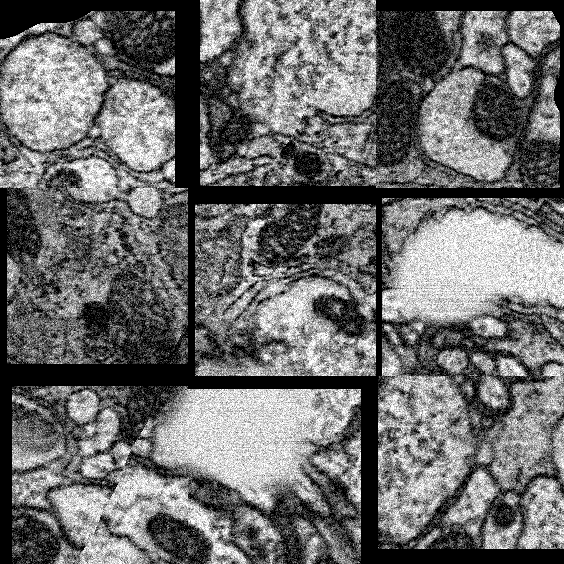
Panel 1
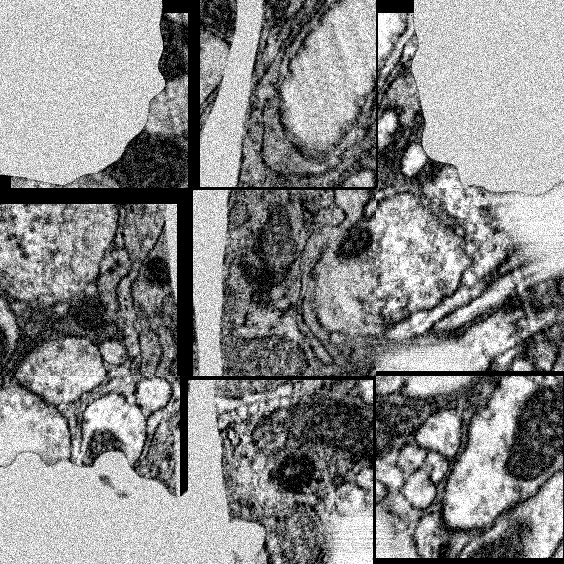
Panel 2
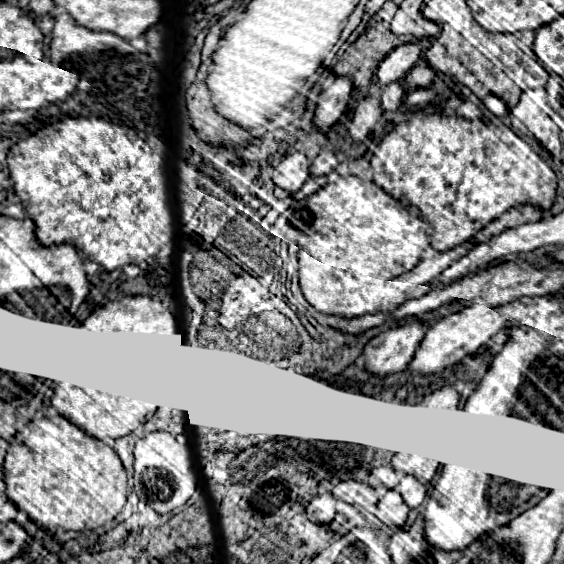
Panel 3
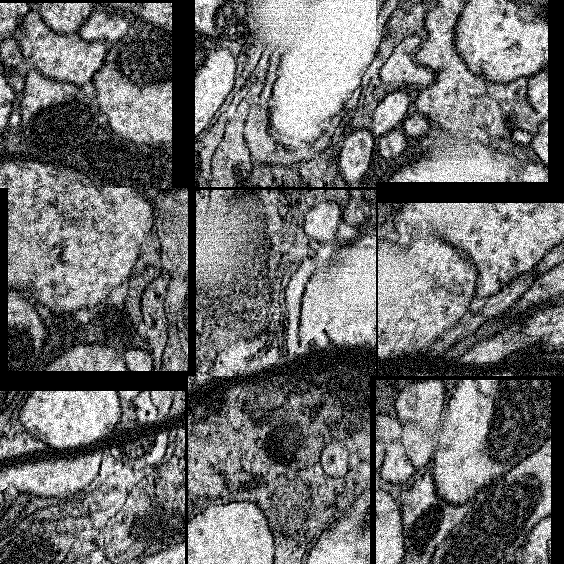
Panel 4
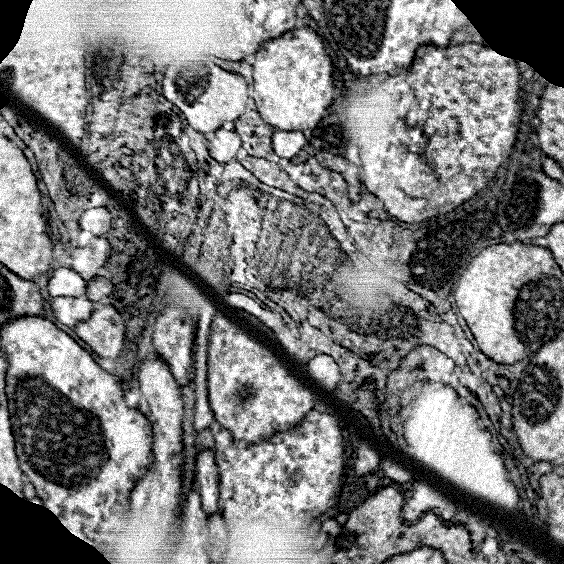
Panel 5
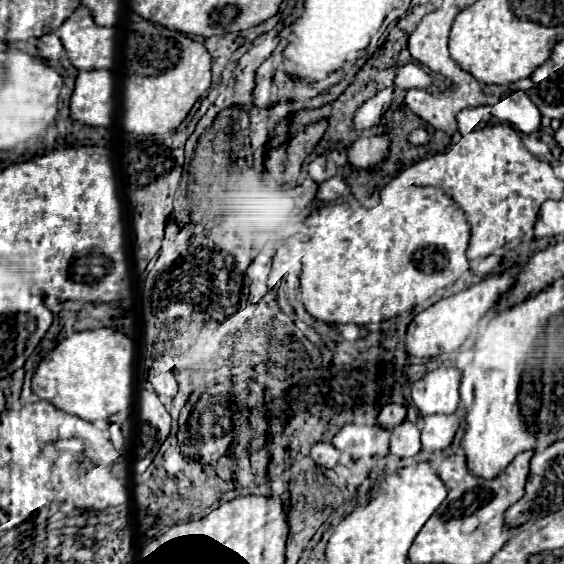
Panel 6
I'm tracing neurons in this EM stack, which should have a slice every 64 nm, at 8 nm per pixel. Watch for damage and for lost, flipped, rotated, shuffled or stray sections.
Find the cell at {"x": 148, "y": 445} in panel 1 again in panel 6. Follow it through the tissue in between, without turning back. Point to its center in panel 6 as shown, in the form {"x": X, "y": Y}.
{"x": 438, "y": 431}

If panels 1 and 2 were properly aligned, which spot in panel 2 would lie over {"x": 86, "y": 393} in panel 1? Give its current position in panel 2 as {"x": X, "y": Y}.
{"x": 339, "y": 498}

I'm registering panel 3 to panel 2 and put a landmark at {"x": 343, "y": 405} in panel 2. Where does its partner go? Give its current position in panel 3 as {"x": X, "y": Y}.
{"x": 338, "y": 384}

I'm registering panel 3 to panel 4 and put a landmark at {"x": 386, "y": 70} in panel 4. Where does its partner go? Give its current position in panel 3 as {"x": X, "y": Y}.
{"x": 394, "y": 25}

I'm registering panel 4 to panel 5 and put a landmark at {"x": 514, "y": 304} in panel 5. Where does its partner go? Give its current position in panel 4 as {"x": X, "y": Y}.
{"x": 159, "y": 83}

